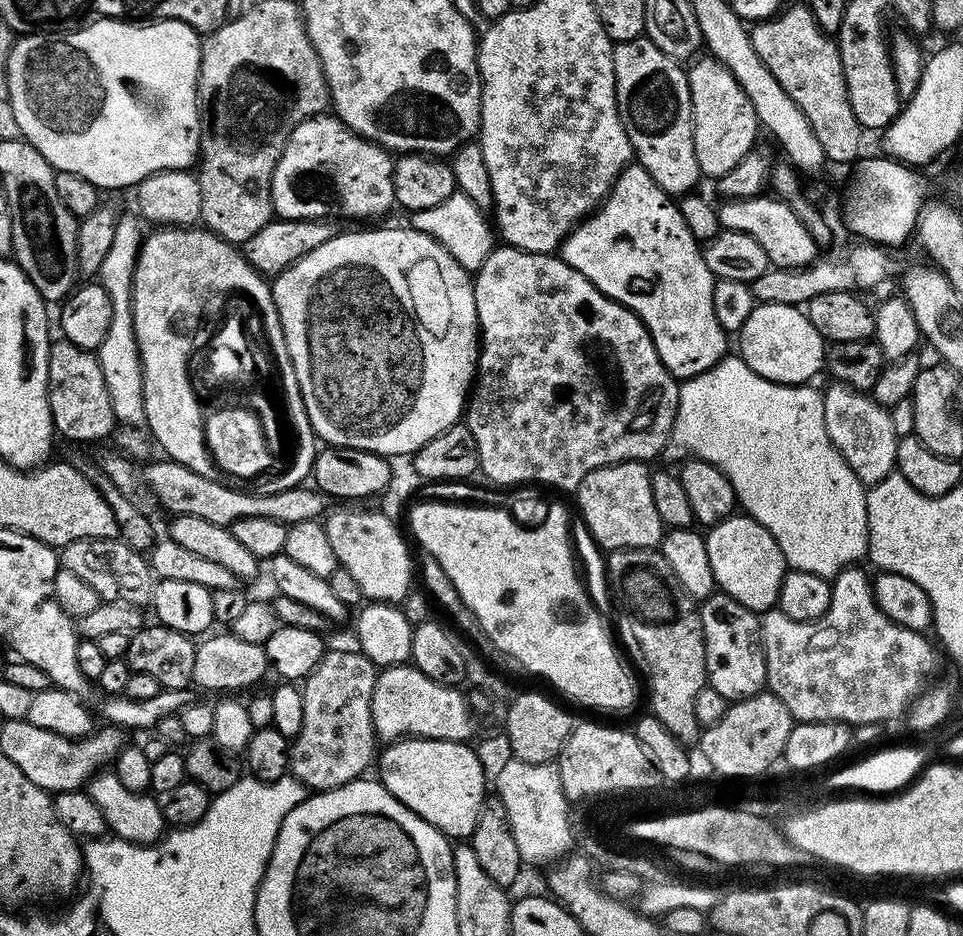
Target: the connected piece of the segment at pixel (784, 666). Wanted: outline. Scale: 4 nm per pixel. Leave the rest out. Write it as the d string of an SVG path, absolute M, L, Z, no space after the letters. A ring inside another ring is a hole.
M860 566L843 568L834 577L830 610L822 614L822 618L794 622L794 618L786 618L786 614L778 610L763 613L760 633L768 675L766 688L777 696L786 710L790 710L793 721L813 724L834 720L849 726L866 723L887 725L888 720L896 720L899 716L901 719L907 713L908 705L933 679L932 672L940 668L941 653L931 639L927 640L929 637L925 633L906 630L906 626L898 626L882 614L872 593L872 580L862 569Z

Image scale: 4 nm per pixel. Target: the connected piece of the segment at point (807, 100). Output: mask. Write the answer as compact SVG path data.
M785 7L775 18L753 23L750 35L758 58L762 58L770 74L778 78L782 90L798 102L824 149L832 150L839 146L840 140L836 135L845 136L850 147L858 147L862 129L856 123L854 110L850 110L840 52L836 49L835 39L817 26L811 8Z

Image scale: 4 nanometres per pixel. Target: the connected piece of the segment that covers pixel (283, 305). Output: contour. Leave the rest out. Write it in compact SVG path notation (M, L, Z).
M411 226L405 228L372 228L369 232L341 231L330 242L322 242L318 250L310 250L298 262L275 277L270 284L270 300L280 315L286 350L294 366L296 381L306 406L312 430L325 445L337 448L357 448L385 458L411 457L430 438L442 434L451 424L461 419L474 383L480 354L480 326L474 306L473 277L433 236Z

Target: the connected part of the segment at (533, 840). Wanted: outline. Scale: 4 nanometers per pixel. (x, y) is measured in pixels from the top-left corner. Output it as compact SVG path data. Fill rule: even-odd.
M512 756L499 768L494 782L495 795L506 806L511 833L514 834L520 859L525 865L552 864L573 849L568 826L570 801L562 790L557 763L526 763Z

